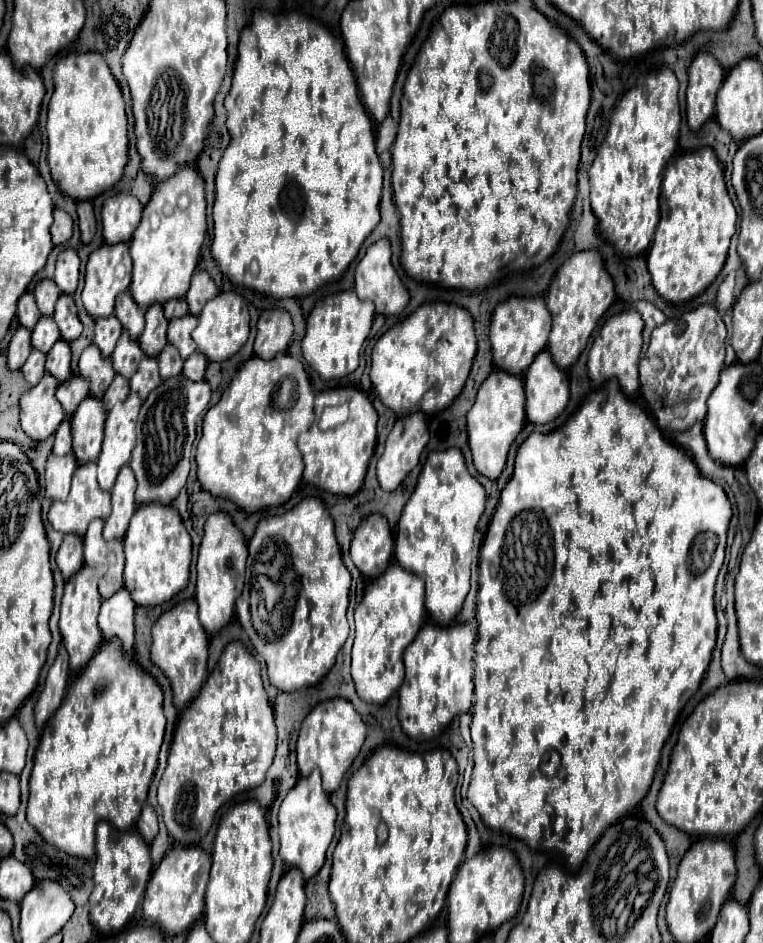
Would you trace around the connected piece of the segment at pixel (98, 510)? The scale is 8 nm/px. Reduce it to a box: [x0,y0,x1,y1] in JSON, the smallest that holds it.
[49,463,111,537]

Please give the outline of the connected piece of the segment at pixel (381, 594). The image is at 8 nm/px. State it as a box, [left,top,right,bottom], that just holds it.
[351,563,425,705]

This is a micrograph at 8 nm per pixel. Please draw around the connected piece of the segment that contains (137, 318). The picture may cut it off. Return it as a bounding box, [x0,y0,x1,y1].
[115,291,145,341]

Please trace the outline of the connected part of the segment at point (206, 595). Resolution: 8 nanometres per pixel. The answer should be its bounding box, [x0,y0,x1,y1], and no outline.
[197,513,247,635]

